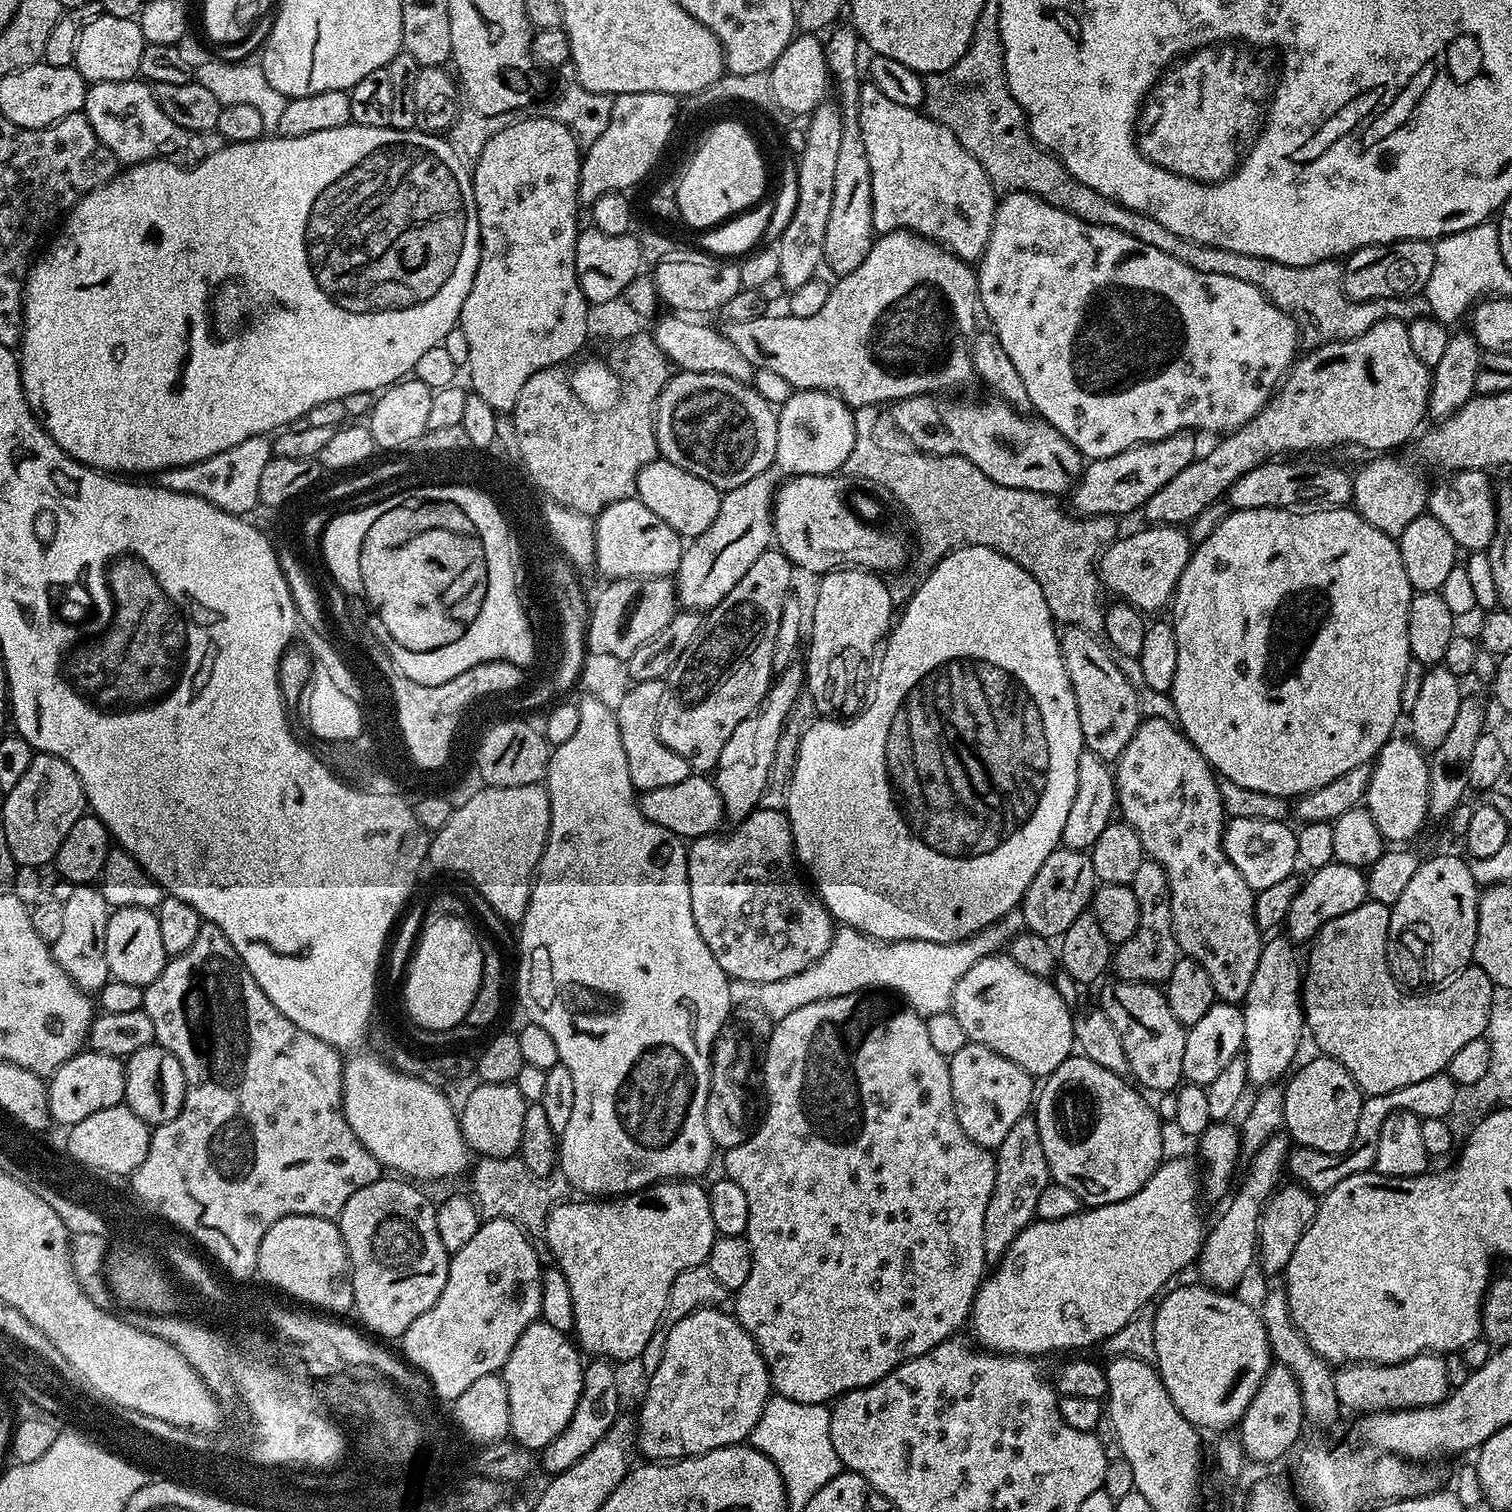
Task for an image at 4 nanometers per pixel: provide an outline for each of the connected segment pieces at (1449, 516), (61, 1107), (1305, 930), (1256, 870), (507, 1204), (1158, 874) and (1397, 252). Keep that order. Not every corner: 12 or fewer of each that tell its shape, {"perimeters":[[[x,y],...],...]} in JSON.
{"perimeters":[[[1489,473],[1431,485],[1427,511],[1457,549],[1483,552],[1496,529]],[[81,1050],[47,1081],[63,1126],[125,1103],[121,1057]],[[1333,862],[1301,883],[1283,923],[1293,942],[1359,913],[1367,875]],[[1229,819],[1226,858],[1253,890],[1297,871],[1283,820]],[[517,1155],[481,1157],[473,1175],[481,1219],[541,1237],[545,1183]],[[1166,870],[1132,879],[1138,930],[1115,949],[1121,980],[1163,985],[1177,960]],[[1399,240],[1343,261],[1350,300],[1421,295],[1435,243]]]}

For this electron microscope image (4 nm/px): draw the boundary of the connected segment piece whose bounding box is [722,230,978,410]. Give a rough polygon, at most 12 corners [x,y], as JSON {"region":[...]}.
{"region":[[873,239],[811,318],[725,323],[853,410],[973,379],[976,272]]}

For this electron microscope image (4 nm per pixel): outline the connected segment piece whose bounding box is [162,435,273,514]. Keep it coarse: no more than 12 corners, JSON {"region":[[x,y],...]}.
{"region":[[267,435],[197,464],[167,469],[162,484],[227,512],[257,507],[272,458]]}

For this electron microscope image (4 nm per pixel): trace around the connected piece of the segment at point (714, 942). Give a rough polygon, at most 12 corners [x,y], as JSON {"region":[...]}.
{"region":[[787,811],[687,845],[698,934],[732,980],[778,982],[834,921]]}

